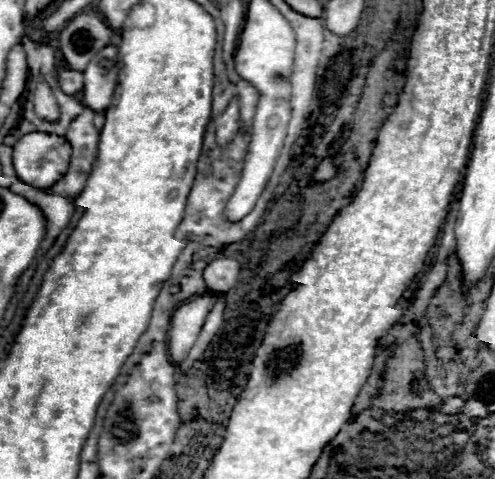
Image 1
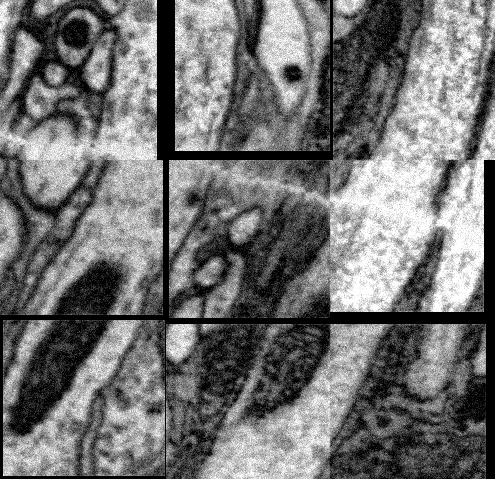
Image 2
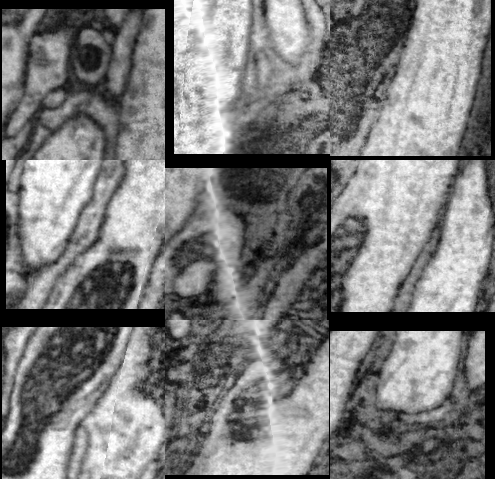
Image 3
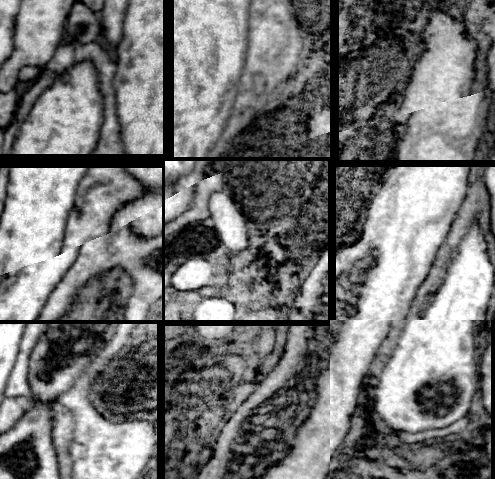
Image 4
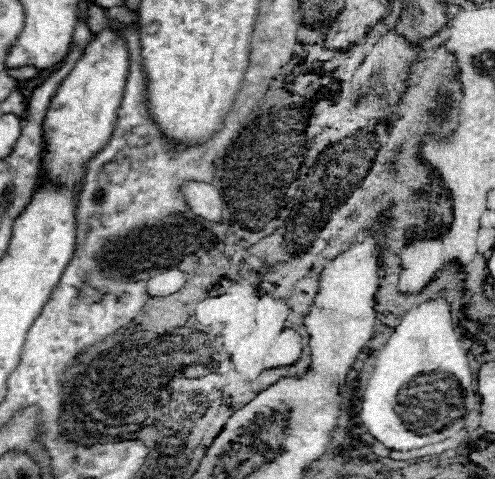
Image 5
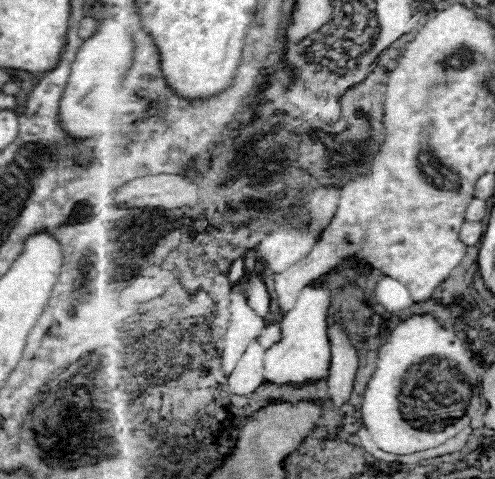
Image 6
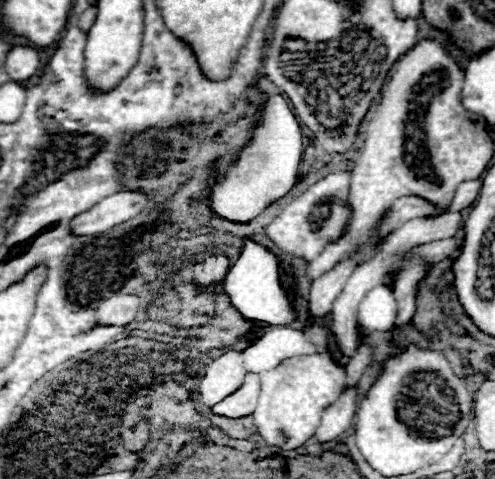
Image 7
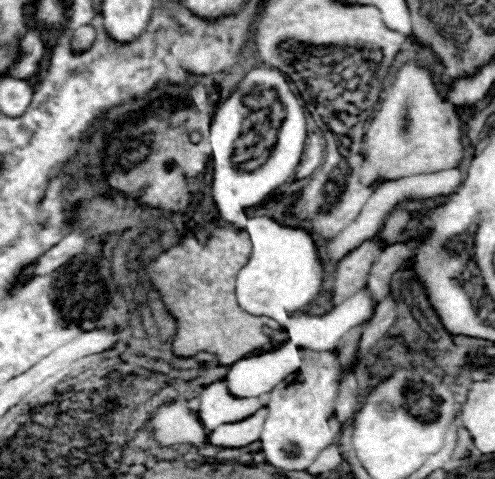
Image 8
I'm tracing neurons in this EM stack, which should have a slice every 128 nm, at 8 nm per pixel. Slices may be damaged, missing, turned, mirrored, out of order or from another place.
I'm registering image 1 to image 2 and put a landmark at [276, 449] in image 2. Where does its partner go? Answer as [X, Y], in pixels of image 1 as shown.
[278, 446]

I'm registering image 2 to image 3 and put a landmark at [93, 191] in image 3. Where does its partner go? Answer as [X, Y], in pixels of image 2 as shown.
[90, 183]

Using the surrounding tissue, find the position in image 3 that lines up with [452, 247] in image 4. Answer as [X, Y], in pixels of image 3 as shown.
[438, 221]

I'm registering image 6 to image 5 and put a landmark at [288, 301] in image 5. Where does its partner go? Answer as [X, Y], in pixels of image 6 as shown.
[293, 291]

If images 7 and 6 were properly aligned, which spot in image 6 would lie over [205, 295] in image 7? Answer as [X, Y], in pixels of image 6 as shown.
[210, 285]

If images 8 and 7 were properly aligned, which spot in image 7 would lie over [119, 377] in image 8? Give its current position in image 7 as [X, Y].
[115, 368]

